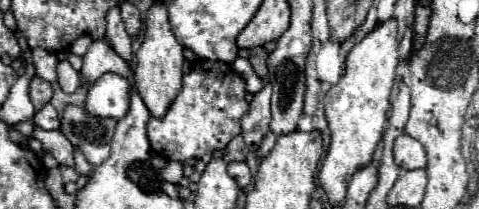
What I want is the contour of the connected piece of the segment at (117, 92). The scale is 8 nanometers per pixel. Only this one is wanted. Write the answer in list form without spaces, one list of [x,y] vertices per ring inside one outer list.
[[[108,72],[88,88],[84,108],[90,116],[120,120],[130,108],[130,88],[128,78]]]

